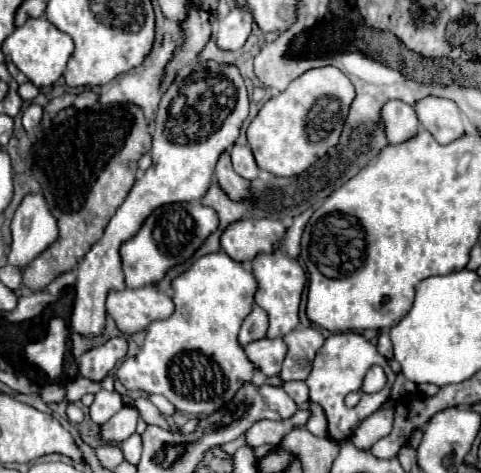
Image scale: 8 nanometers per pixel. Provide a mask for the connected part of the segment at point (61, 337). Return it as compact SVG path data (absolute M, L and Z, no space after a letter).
M55 317L49 323L49 333L43 341L29 343L25 347L25 355L31 363L41 367L51 379L61 375L61 359L65 349L65 337L67 337L67 325L63 319Z

